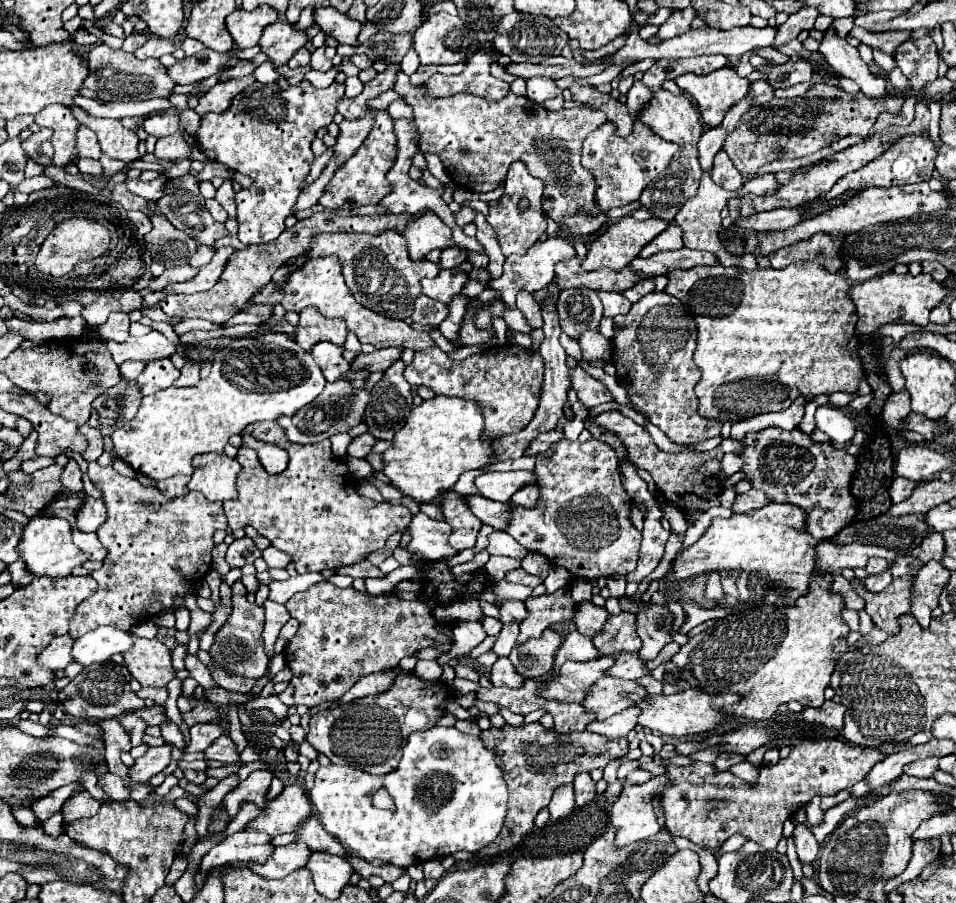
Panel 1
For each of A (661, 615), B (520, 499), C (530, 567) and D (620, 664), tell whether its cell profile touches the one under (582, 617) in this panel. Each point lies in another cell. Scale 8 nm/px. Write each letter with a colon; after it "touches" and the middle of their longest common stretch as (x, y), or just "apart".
A: apart
B: apart
C: apart
D: apart

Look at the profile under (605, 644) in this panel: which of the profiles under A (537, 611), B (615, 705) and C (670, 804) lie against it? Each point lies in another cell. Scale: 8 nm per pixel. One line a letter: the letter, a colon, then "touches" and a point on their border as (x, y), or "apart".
A: apart
B: apart
C: apart

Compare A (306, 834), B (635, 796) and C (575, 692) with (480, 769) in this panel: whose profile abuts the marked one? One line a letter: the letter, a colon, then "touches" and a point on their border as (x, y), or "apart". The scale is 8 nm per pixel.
A: touches (331, 834)
B: apart
C: apart

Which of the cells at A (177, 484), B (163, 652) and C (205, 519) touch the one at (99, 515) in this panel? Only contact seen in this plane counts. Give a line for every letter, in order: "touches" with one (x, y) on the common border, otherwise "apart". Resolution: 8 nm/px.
A: apart
B: apart
C: touches (106, 514)

